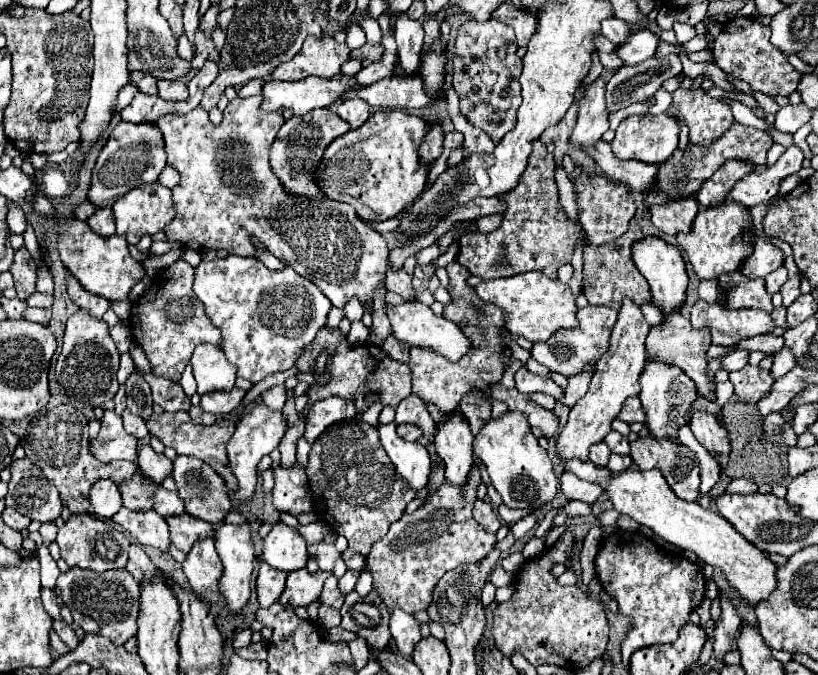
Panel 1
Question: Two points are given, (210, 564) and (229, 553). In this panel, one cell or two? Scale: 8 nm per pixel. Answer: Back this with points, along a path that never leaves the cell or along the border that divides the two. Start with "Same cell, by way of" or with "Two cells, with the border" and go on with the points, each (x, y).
Two cells, with the border (213, 537), (216, 550), (218, 551), (223, 566), (222, 575), (218, 580), (218, 590), (219, 593), (222, 594), (222, 596), (224, 597), (224, 605)

